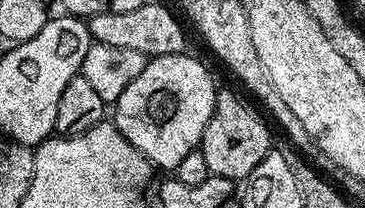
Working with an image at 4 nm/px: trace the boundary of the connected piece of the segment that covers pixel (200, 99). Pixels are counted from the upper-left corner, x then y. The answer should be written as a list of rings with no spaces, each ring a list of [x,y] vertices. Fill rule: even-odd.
[[[189,53],[163,54],[149,59],[146,67],[142,67],[142,75],[114,103],[117,131],[157,170],[174,171],[186,155],[199,150],[206,123],[214,115],[218,84],[211,71]]]

